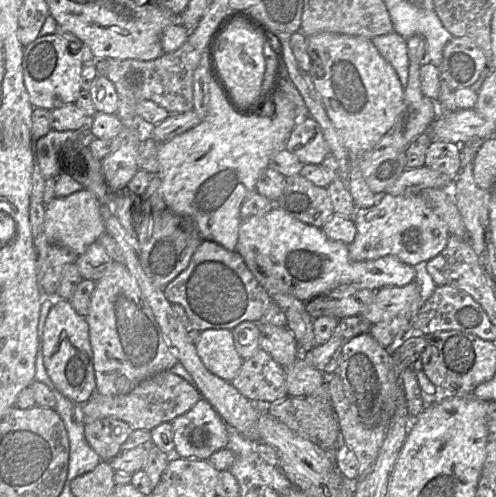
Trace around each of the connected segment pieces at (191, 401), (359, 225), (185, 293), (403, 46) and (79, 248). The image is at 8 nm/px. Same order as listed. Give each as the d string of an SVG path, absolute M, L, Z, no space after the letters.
M171 371L157 373L140 382L132 391L123 395L94 394L86 403L77 405L77 416L84 424L113 417L126 422L132 430L152 431L162 423L172 423L187 413L202 398L194 385Z
M383 193L382 199L368 208L358 208L353 216L357 233L348 245L354 261L368 261L391 255L411 266L426 263L447 246L450 238L447 224L419 194L393 196Z
M202 244L194 264L164 288L171 304L180 305L192 326L205 330L230 330L242 322L259 323L272 303L269 294L251 277L236 250Z
M394 31L386 35L377 36L372 41L383 58L395 69L403 88L406 88L410 63L407 40Z
M83 188L66 197L55 197L45 205L43 232L51 244L64 246L79 256L106 232L102 215L102 204Z

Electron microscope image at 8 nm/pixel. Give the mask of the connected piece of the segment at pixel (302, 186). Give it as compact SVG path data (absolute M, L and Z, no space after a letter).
M301 173L286 177L283 193L275 205L296 219L319 228L335 213L327 187L316 186Z

